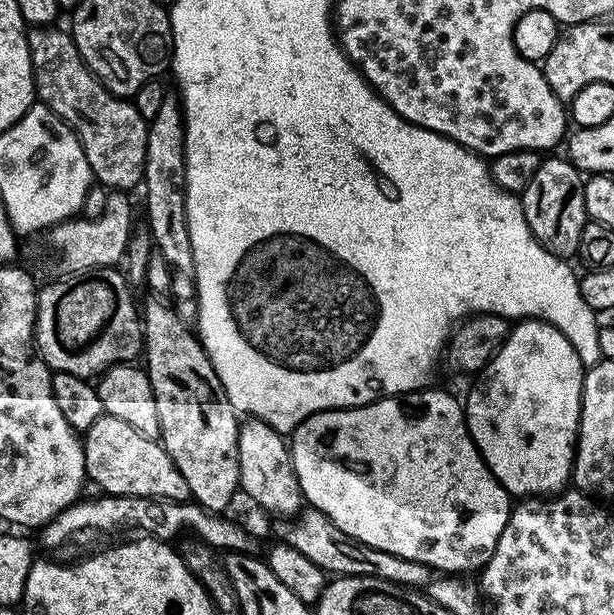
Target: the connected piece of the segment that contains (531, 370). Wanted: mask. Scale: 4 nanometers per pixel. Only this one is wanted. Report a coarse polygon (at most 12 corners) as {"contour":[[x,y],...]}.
{"contour":[[516,322],[465,399],[512,497],[572,482],[585,365]]}

